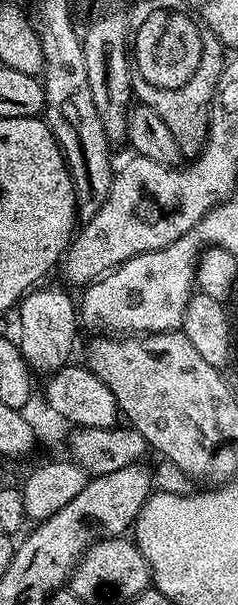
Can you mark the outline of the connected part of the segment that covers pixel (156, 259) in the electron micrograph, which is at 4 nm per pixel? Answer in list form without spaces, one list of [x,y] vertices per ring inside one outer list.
[[[185,239],[166,248],[145,252],[125,260],[119,268],[93,281],[80,296],[80,324],[83,329],[106,334],[153,334],[182,327],[184,310],[192,295],[195,271]]]

